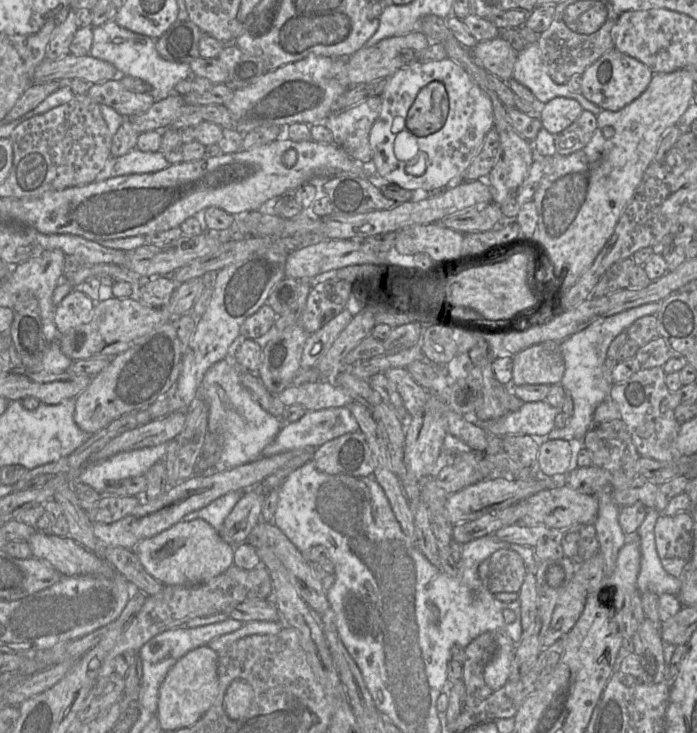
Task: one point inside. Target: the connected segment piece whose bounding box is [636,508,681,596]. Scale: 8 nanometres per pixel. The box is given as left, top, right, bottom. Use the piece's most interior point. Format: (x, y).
(652, 577)

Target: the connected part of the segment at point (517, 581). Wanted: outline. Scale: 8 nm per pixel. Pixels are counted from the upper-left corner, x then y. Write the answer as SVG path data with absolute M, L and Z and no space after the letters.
M501 548L489 559L487 588L492 594L517 592L520 590L528 571L522 557L511 549Z

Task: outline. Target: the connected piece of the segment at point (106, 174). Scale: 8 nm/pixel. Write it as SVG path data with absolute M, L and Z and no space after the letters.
M134 148L123 156L110 157L104 168L97 174L94 182L129 174L154 173L169 165L160 151L143 152Z

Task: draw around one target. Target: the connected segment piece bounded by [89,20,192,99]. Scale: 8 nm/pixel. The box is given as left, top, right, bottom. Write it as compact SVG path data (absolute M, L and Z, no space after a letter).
M114 20L93 27L93 42L89 55L111 63L125 76L146 81L156 99L164 99L174 92L175 85L192 75L188 63L176 63L163 59L156 50L155 40L119 26Z

